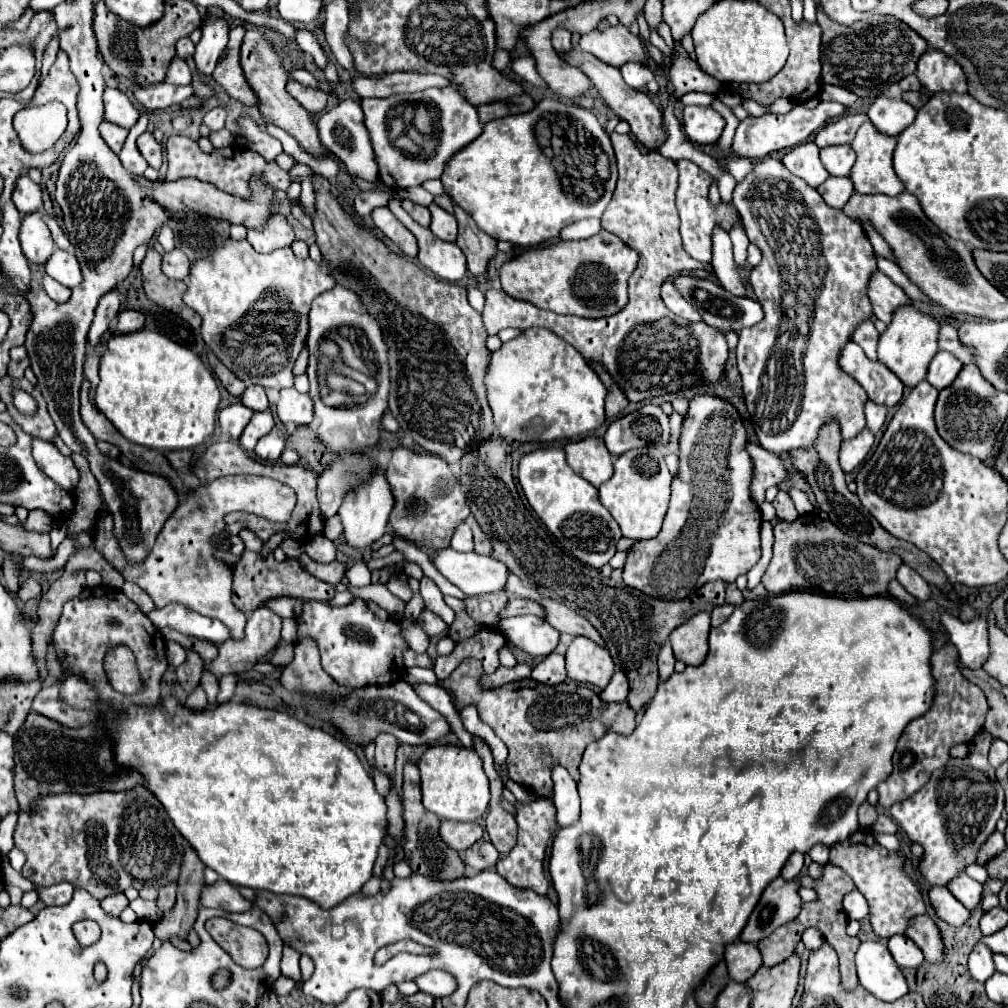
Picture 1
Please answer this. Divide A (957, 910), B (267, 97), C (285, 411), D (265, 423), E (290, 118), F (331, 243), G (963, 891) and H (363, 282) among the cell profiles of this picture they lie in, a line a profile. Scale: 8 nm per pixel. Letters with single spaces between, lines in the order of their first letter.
A
B E
C
D
F H
G

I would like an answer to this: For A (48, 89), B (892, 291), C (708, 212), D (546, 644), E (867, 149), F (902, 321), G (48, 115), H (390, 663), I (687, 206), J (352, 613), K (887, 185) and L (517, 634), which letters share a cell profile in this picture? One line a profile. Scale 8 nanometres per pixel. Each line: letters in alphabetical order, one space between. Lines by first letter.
A
B
C I
D L
E K
F
G
H J

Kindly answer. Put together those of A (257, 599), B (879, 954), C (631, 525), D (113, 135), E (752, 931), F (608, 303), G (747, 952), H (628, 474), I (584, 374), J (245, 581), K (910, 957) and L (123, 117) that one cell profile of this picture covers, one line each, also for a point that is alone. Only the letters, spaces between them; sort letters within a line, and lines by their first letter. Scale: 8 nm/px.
A J
B
C H
D
E
F
G
I
K
L

